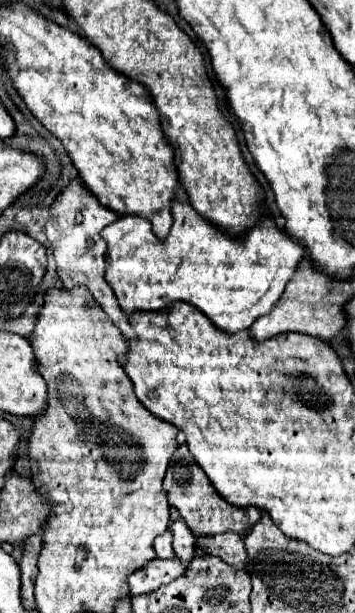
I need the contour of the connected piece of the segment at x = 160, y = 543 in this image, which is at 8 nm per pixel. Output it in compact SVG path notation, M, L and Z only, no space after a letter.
M165 531L163 535L159 535L159 537L155 539L153 547L155 547L155 553L157 553L157 557L159 557L159 559L169 559L169 557L173 557L171 533L169 533L169 531Z

